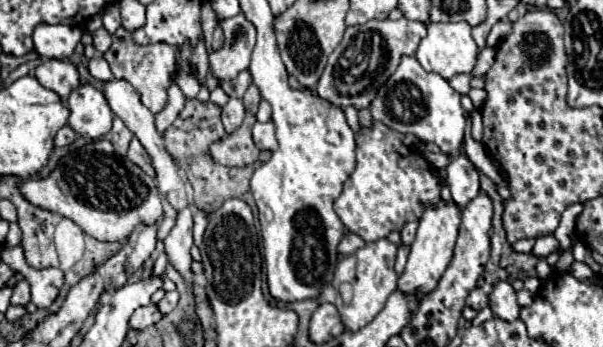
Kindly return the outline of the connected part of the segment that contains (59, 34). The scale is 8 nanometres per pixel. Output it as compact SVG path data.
M38 24L32 34L34 50L40 56L58 58L58 60L68 58L74 52L80 38L82 32L78 28L64 24Z

